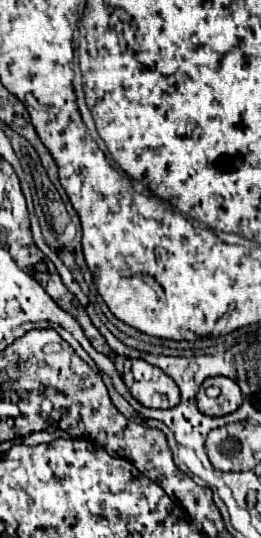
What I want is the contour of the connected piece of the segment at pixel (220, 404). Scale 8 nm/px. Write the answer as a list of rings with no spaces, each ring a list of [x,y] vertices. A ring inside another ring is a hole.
[[[213,376],[213,378],[207,378],[197,394],[197,406],[203,414],[207,416],[225,416],[225,414],[231,414],[235,412],[243,402],[243,396],[241,396],[241,390],[239,386],[227,378],[227,376]],[[207,386],[219,386],[221,388],[221,394],[217,398],[209,398],[205,394],[205,388]]]

